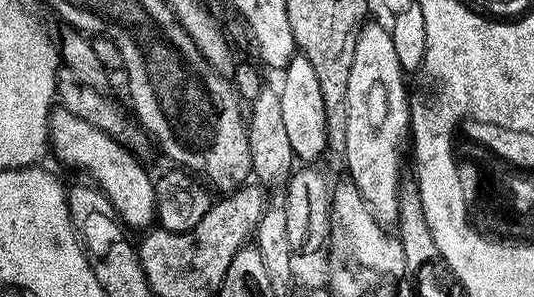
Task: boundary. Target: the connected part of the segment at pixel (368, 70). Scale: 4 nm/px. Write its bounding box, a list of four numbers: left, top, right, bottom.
[344,22,410,225]

